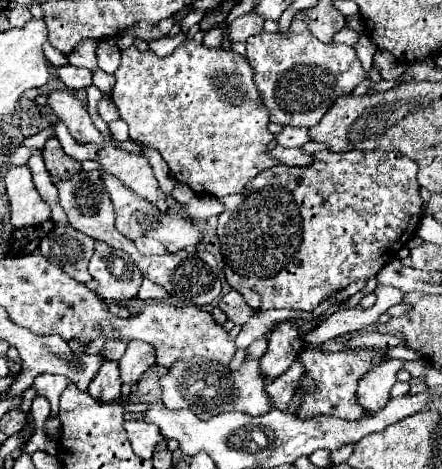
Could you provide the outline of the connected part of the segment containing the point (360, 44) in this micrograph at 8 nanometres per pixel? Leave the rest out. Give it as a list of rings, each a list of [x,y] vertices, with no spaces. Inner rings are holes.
[[[361,35],[361,39],[359,39],[353,47],[355,47],[355,51],[357,51],[357,57],[359,57],[365,73],[369,75],[371,69],[373,69],[373,53],[377,51],[375,43],[373,43],[367,35]]]

